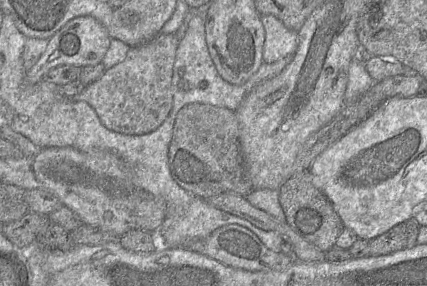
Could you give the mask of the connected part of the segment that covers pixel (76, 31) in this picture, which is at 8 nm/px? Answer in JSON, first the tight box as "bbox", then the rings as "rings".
{"bbox":[25,16,110,86],"rings":[[[80,16],[70,20],[48,40],[39,60],[26,72],[25,84],[32,86],[39,83],[48,71],[58,66],[71,65],[83,68],[102,63],[110,39],[105,27],[94,17]]]}

